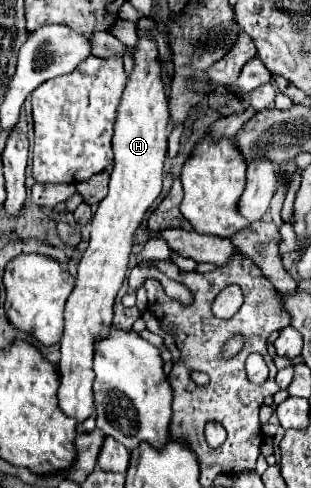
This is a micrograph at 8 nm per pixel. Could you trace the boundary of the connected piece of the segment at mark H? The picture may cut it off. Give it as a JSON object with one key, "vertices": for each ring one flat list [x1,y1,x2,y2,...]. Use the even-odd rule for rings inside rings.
{"vertices":[[142,36,136,44,134,72,128,78,122,102,118,106,118,118,114,124,114,170,110,174,110,190,98,204,92,216,90,242,78,264,76,286,66,302,64,310,64,334,60,340,62,358,58,362,60,388,58,404,64,414,78,420,80,424,94,412,92,396,92,356,94,340,104,338,112,324,112,306,116,294,126,278,128,258,132,252,134,236,144,222,146,212,162,190,162,172,166,158,168,140,168,100,162,84,162,68,158,60,156,44]]}

